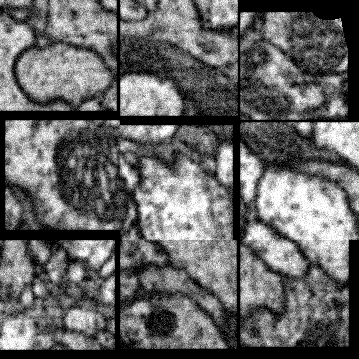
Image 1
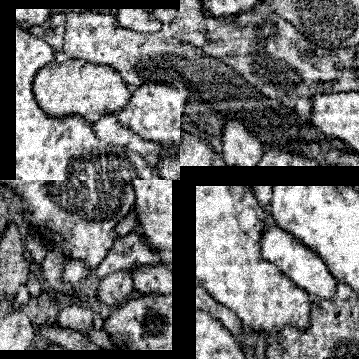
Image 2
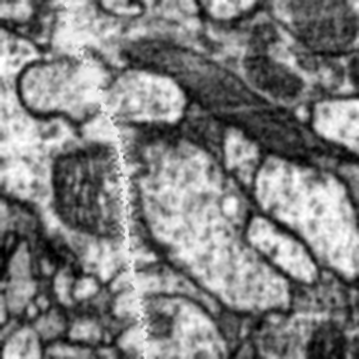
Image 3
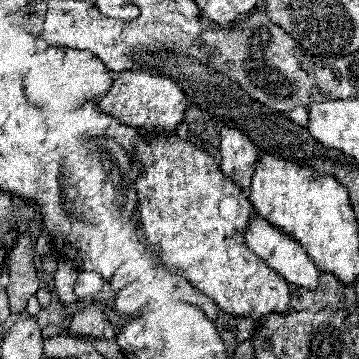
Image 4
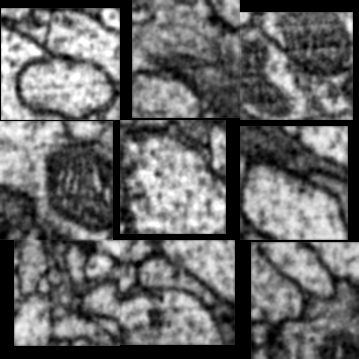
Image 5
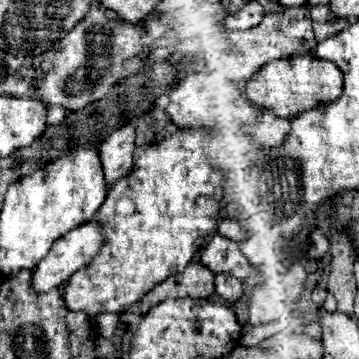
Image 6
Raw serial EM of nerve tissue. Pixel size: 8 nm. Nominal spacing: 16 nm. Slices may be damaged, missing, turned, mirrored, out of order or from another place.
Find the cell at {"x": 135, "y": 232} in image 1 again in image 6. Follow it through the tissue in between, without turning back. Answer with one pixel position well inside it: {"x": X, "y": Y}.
{"x": 226, "y": 227}

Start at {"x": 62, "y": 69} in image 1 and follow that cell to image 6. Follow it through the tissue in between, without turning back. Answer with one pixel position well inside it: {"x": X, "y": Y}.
{"x": 287, "y": 87}

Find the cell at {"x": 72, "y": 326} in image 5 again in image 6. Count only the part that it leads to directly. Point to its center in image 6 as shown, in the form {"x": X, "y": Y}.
{"x": 299, "y": 348}

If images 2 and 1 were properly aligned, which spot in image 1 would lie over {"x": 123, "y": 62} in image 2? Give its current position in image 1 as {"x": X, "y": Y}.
{"x": 105, "y": 45}

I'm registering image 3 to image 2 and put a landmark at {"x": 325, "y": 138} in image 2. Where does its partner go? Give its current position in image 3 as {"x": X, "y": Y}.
{"x": 324, "y": 144}

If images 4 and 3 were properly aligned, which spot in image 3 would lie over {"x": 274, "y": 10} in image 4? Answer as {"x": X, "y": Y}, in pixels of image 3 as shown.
{"x": 276, "y": 7}

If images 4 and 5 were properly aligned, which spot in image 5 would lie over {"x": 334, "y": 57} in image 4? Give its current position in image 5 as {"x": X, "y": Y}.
{"x": 330, "y": 74}

